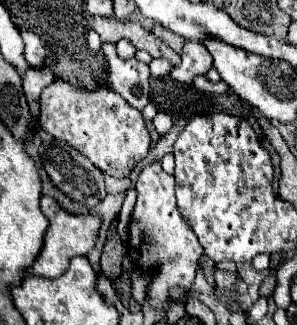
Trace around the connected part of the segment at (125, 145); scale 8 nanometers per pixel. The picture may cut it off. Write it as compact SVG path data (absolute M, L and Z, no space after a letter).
M55 78L41 92L39 128L57 140L65 140L85 154L99 170L115 178L129 176L129 170L147 156L151 142L141 112L117 96L117 92L111 88L81 92L81 88L73 88L61 78Z

